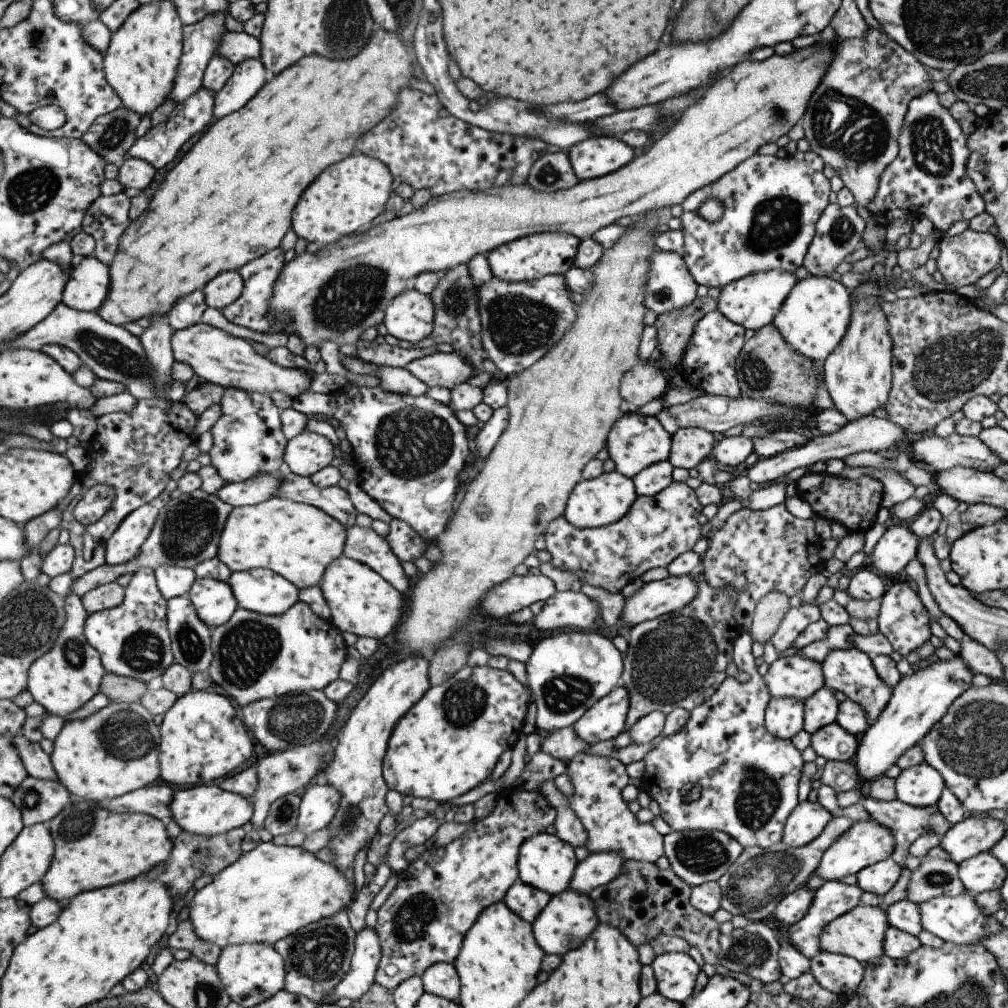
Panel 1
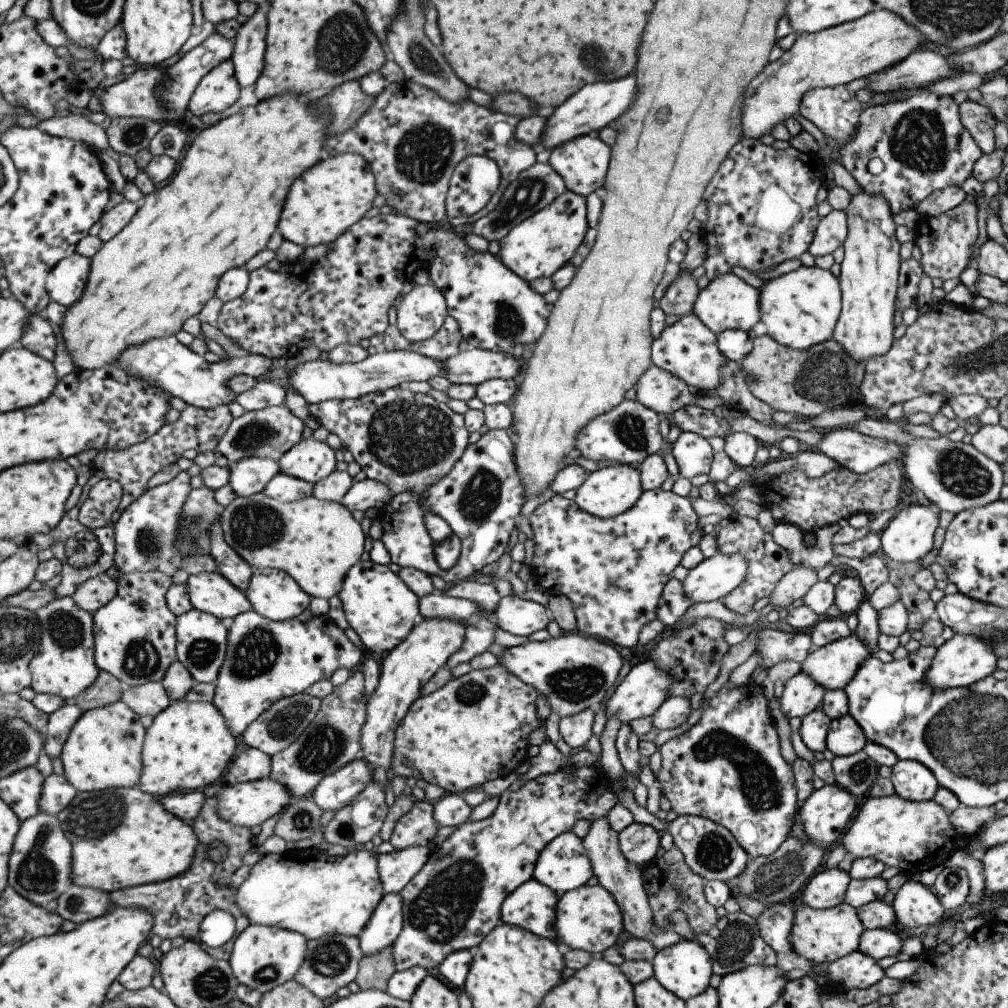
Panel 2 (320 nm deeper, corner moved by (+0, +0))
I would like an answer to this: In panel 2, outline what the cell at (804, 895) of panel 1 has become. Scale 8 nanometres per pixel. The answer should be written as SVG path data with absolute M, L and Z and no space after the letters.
M822 867L806 882L801 894L802 904L814 909L826 909L841 904L850 880L846 871L837 867Z

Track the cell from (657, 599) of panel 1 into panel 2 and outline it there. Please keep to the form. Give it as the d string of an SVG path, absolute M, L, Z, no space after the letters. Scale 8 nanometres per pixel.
M716 552L688 570L686 578L681 581L684 596L692 600L692 604L719 601L745 578L747 567L747 561L742 554L724 555Z

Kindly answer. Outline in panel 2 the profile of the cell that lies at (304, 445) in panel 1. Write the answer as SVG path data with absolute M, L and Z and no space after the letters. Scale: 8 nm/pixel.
M313 438L299 441L278 462L283 473L315 485L335 472L335 450Z

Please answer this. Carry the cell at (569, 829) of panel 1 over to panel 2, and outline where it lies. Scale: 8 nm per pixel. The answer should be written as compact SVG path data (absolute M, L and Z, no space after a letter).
M606 817L593 821L590 824L587 834L581 839L586 853L588 854L592 873L601 885L615 899L622 916L622 930L631 937L643 939L650 942L650 945L658 951L671 946L681 937L672 929L658 927L653 922L647 893L643 888L642 872L635 863L629 862L619 850L618 832L615 832L607 822Z

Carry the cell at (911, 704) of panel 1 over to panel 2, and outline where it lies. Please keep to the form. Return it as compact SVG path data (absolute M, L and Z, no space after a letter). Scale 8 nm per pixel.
M954 634L936 648L935 656L924 672L924 682L928 688L963 688L973 684L993 672L998 656L990 644L975 635Z

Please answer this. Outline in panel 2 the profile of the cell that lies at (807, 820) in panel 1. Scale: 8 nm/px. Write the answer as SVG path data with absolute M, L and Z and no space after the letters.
M837 783L823 785L815 789L803 802L799 804L797 819L801 821L804 833L808 840L821 847L830 847L839 843L840 836L850 824L857 810L855 795Z

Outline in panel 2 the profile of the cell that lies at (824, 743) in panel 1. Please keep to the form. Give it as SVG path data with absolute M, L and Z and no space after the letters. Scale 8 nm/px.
M849 713L837 720L830 719L825 742L827 750L835 757L861 751L866 741L863 731Z

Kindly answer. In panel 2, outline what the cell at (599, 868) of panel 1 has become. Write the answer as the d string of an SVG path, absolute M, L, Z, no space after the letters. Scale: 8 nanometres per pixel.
M633 821L628 827L618 832L618 847L621 854L635 864L651 860L659 848L660 836L649 825Z

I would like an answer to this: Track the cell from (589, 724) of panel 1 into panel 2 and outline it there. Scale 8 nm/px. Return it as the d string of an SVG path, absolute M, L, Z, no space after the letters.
M647 658L644 662L632 666L608 698L604 709L605 718L615 717L618 721L626 723L639 717L652 716L659 705L669 697L668 688L673 680L669 673L661 670L651 659Z

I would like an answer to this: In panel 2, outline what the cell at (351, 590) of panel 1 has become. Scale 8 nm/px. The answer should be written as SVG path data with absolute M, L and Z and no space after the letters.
M367 558L359 561L343 583L341 597L346 617L359 634L366 652L391 652L414 630L421 618L420 598L407 586L406 581L387 565L375 564Z

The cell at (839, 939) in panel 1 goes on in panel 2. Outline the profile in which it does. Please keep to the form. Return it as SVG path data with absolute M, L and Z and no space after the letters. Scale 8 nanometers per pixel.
M845 902L826 909L814 909L802 904L792 916L790 950L809 960L816 969L823 968L830 962L857 951L859 937L864 929L855 909Z

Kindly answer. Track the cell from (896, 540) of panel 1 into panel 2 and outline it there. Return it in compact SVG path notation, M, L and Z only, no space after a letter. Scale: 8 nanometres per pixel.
M918 503L897 510L878 534L880 553L899 563L921 559L932 548L937 521L938 514Z

